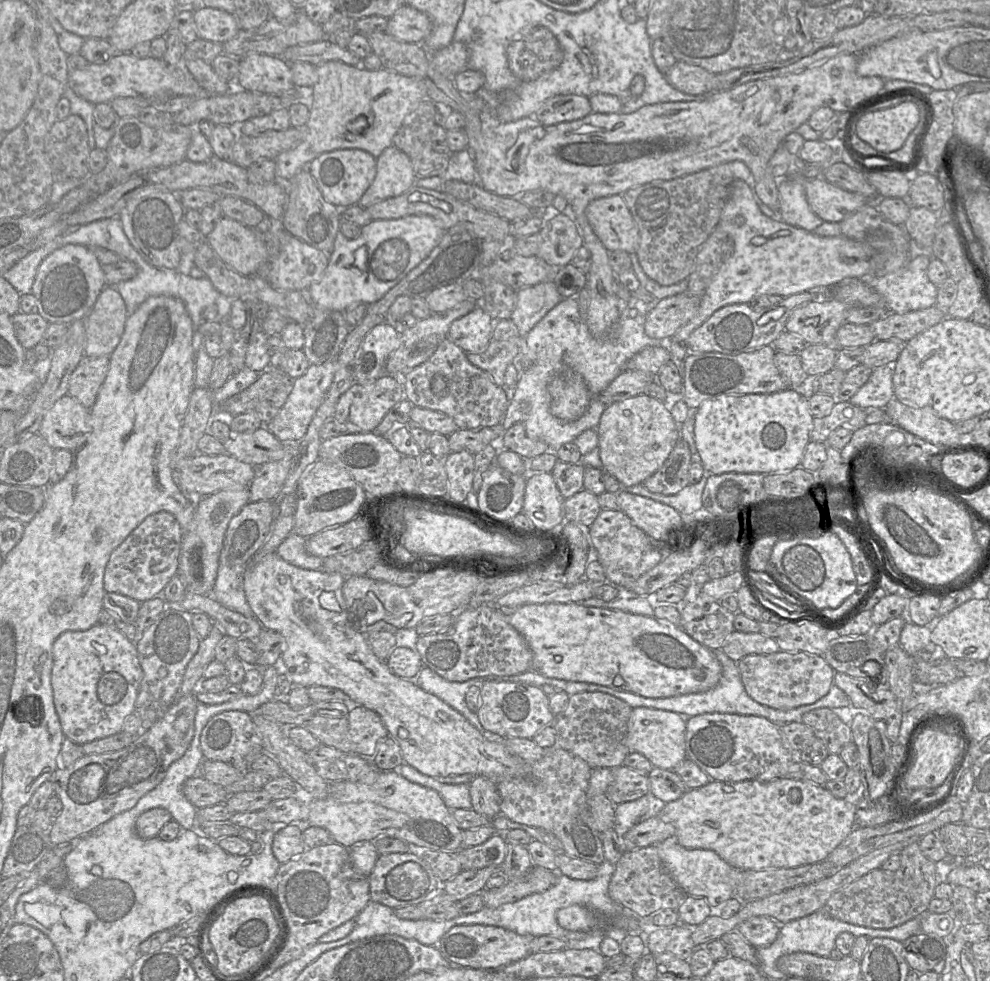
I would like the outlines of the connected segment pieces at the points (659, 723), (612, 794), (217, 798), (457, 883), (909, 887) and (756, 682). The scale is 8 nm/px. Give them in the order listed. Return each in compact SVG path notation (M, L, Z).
M638 707L631 711L626 736L626 746L630 752L645 756L653 767L671 770L686 759L685 748L686 718L678 713Z
M623 764L613 769L613 781L606 794L615 805L618 805L636 800L648 792L648 775Z
M198 774L185 781L182 792L197 809L225 803L229 797L225 787L212 783Z
M495 866L462 870L443 884L442 892L457 901L463 900L469 895L479 893L486 888L485 886L488 879L501 871L501 867Z
M919 841L909 844L900 855L901 866L897 871L878 868L868 872L834 892L819 911L840 921L872 929L891 929L927 912L935 897L935 888L942 880L943 869L923 854Z
M780 650L768 655L747 655L737 665L747 694L759 704L777 710L813 704L827 695L834 684L835 671L824 657L805 652Z

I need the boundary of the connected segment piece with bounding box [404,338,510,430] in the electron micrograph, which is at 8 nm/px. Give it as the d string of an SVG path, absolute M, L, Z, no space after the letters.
M449 338L440 343L426 362L406 374L404 396L413 406L443 412L454 420L459 429L468 430L500 427L510 403L510 392L496 385L487 372L471 364L466 353Z

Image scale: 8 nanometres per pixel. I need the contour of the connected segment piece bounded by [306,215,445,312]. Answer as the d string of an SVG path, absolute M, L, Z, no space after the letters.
M427 215L372 220L361 229L357 239L346 238L341 230L337 233L322 278L306 291L314 306L345 312L356 304L376 303L431 253L445 232L440 222Z

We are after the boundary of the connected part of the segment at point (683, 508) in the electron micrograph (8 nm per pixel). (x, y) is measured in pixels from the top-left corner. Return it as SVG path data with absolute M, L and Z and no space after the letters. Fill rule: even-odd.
M705 473L697 484L689 484L675 495L662 495L650 492L643 484L623 488L630 493L640 495L652 500L666 504L677 510L682 516L691 515L703 507L702 494L706 486L708 476Z

